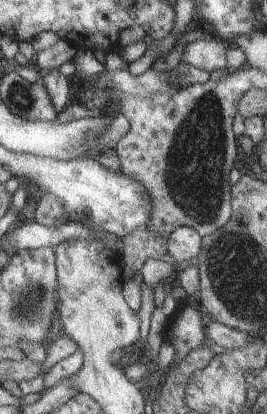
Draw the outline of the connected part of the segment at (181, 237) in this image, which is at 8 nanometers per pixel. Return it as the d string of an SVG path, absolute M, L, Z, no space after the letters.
M179 227L167 237L167 251L171 259L177 261L177 265L185 265L189 261L195 261L195 257L203 249L203 237L189 227Z

